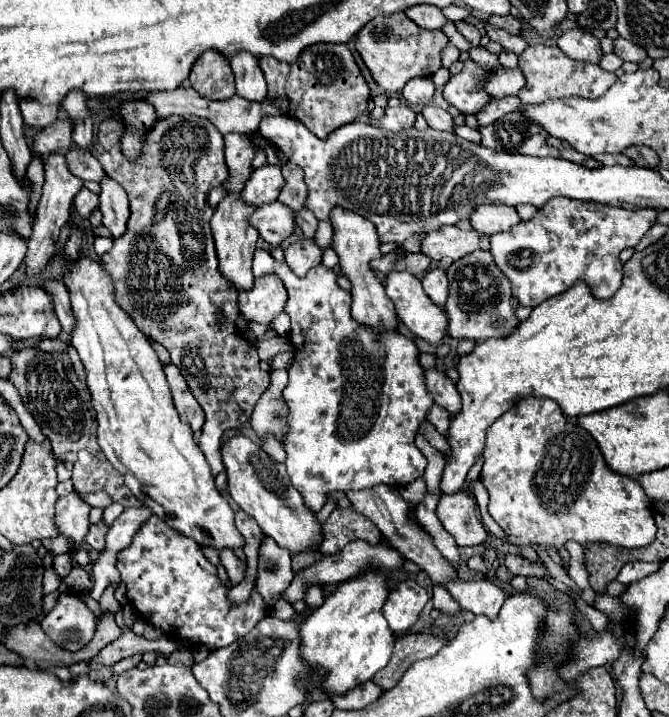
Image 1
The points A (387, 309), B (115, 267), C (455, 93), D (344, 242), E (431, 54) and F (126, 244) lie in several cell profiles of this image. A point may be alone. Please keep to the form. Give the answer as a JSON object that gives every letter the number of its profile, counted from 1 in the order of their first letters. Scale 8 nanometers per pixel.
{"A":1,"B":2,"C":3,"D":1,"E":4,"F":2}

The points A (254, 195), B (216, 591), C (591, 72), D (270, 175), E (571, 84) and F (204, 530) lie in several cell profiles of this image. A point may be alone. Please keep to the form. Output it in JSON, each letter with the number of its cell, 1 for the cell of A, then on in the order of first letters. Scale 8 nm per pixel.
{"A":1,"B":2,"C":3,"D":1,"E":3,"F":4}

